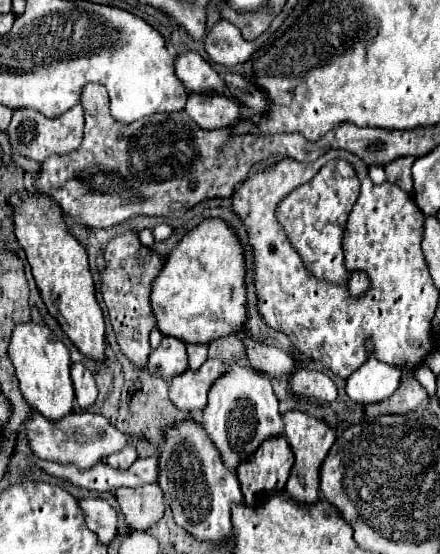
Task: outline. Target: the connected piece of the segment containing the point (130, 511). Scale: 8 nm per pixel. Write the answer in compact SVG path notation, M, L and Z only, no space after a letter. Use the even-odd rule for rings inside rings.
M157 484L141 488L117 488L115 492L125 522L133 530L149 530L155 526L165 512L165 498Z

